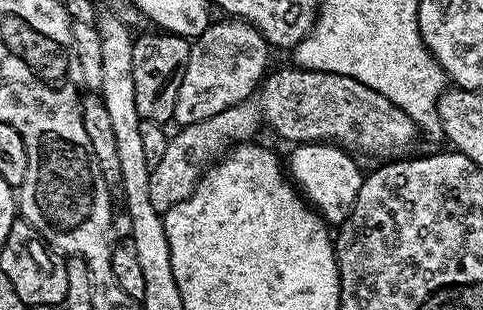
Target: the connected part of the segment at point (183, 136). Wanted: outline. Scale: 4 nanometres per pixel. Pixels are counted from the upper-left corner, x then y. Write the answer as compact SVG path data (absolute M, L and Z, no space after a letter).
M296 65L288 66L282 71L270 70L262 79L261 86L239 105L231 105L231 109L223 109L223 113L207 117L207 121L180 128L176 132L178 135L174 134L170 138L163 158L152 164L149 172L147 190L151 193L151 205L155 205L157 211L167 212L179 205L179 201L191 197L202 175L226 154L227 148L230 145L256 140L261 126L270 127L279 138L290 139L290 144L293 145L332 141L353 153L362 151L365 155L385 155L381 157L393 157L398 153L408 152L405 150L416 141L417 135L419 136L417 124L411 121L411 117L407 117L407 113L403 113L403 109L399 109L399 105L383 97L383 93L375 93L375 89L363 85L363 81L355 81L355 77L343 77L339 73L308 71Z

